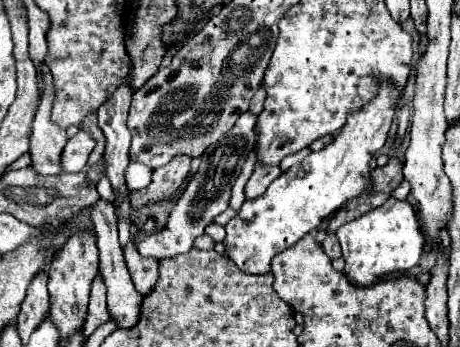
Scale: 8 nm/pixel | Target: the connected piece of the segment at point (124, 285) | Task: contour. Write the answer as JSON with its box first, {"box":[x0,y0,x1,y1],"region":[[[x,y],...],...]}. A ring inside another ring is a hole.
{"box":[92,200,144,328],"region":[[[98,200],[92,206],[92,222],[94,222],[94,230],[96,230],[96,244],[98,244],[98,252],[100,252],[100,274],[104,278],[104,284],[108,288],[108,312],[110,318],[116,322],[118,328],[132,328],[138,324],[140,318],[140,306],[144,296],[136,292],[134,282],[130,278],[130,272],[126,268],[124,262],[124,252],[118,244],[118,228],[116,228],[116,216],[114,216],[114,206]]]}

